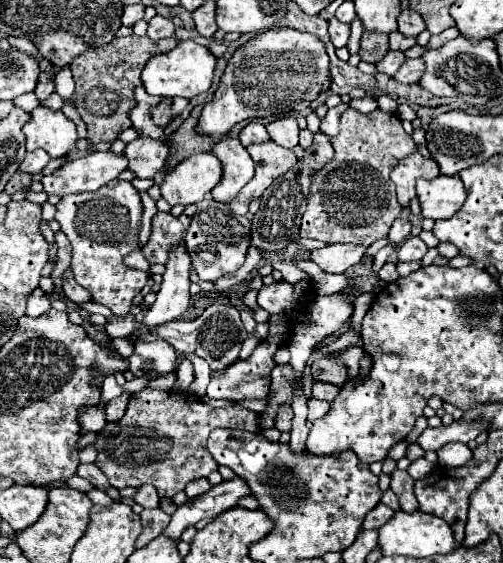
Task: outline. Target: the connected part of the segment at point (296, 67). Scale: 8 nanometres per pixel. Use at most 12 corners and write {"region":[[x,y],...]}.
{"region":[[259,32],[233,52],[199,130],[303,112],[327,80],[315,34]]}

